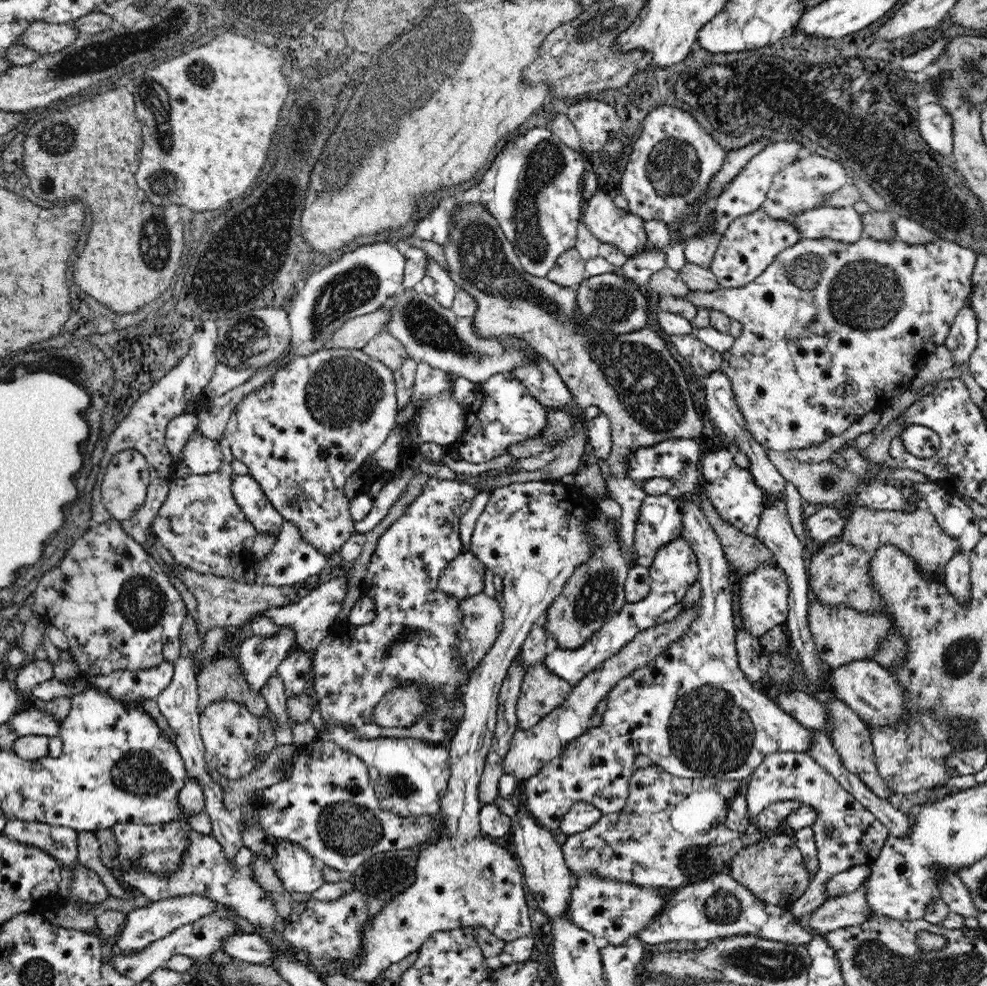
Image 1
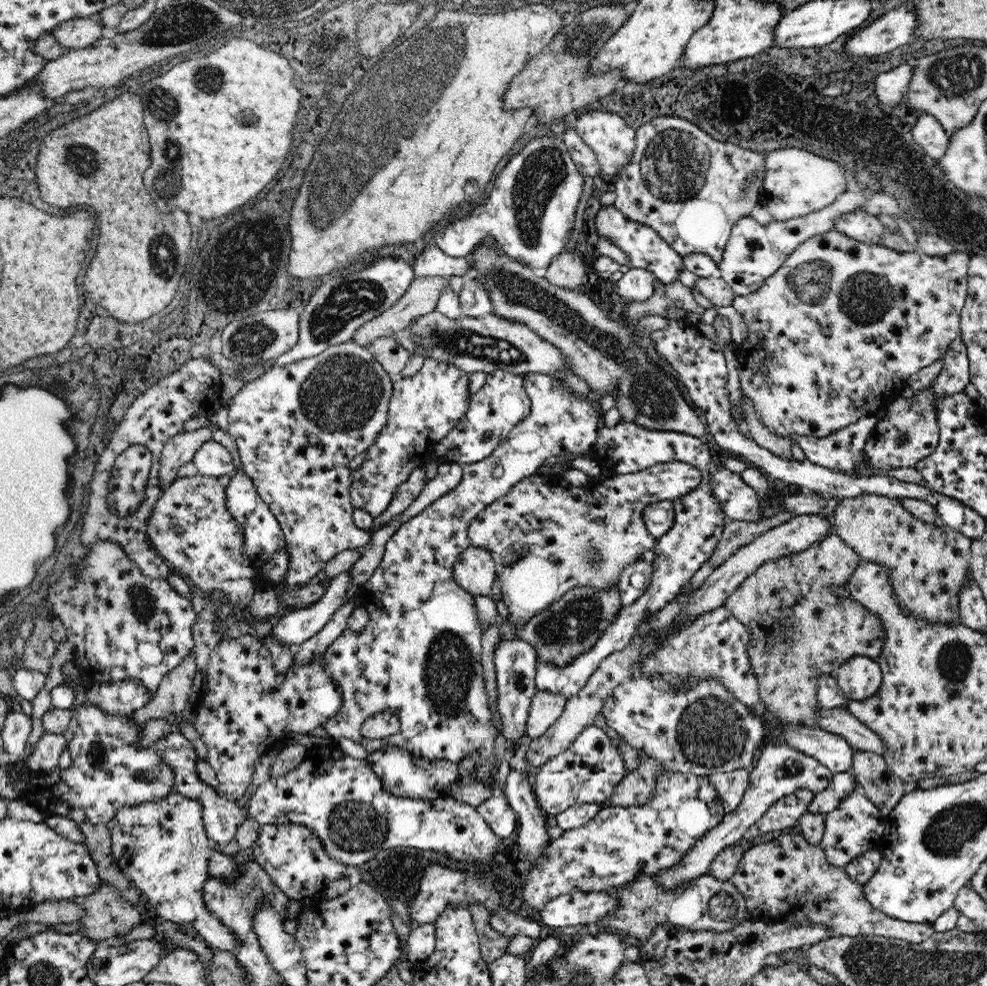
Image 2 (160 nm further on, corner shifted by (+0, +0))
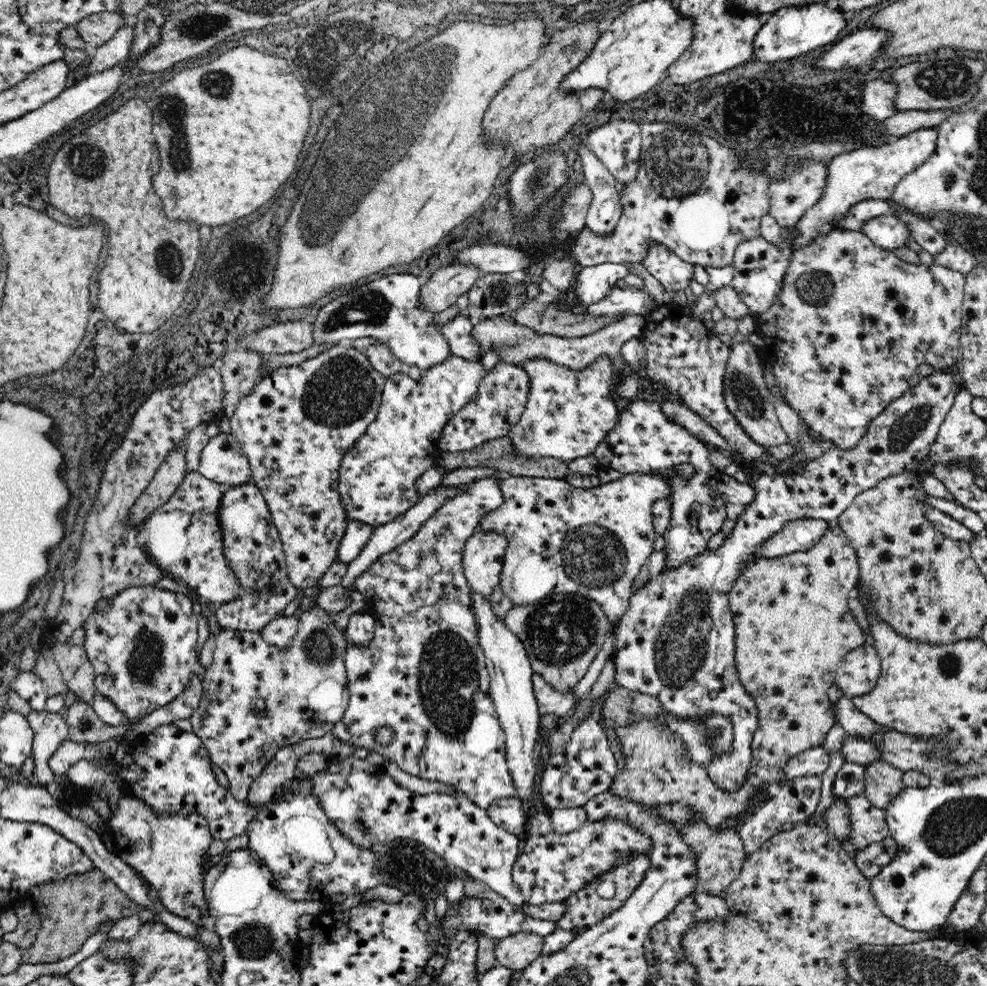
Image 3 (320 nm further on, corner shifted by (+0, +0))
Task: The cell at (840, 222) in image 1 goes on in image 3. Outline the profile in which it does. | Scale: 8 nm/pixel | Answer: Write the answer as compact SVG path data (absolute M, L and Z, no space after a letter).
M894 214L869 220L862 231L876 246L892 252L900 247L908 247L909 240L913 238L907 224Z

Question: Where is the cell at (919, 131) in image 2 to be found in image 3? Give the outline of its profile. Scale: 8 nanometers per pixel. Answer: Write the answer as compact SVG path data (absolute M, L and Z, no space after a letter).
M937 127L923 128L895 139L890 144L862 146L835 156L826 166L826 186L822 196L794 224L788 247L794 252L808 246L816 237L845 230L841 228L841 220L852 207L864 200L887 201L896 184L932 156L936 142Z

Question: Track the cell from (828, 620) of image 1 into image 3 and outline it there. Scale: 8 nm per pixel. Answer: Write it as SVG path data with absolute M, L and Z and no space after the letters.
M833 524L824 533L824 536L814 545L812 548L806 550L806 552L790 552L790 554L784 554L784 556L776 556L776 558L760 558L748 567L742 576L736 581L734 588L729 594L729 605L734 615L735 625L735 644L734 644L734 665L736 665L736 673L738 673L738 679L742 683L742 687L746 689L746 693L756 701L756 708L758 709L758 728L754 730L754 736L752 736L752 742L750 742L750 749L752 749L752 764L750 768L746 770L746 780L736 788L736 790L725 790L720 788L711 778L709 778L706 765L695 762L689 758L687 753L687 746L682 742L681 738L678 738L669 728L659 722L659 718L649 718L649 716L640 716L640 718L634 718L630 720L630 724L626 726L620 726L615 724L613 720L609 720L605 714L603 714L601 705L595 707L591 720L600 722L600 726L604 727L605 732L612 730L618 737L618 743L621 746L622 753L625 758L625 766L620 774L618 773L610 785L611 790L615 792L620 798L627 798L634 802L643 802L648 806L656 806L656 804L670 804L673 802L686 805L690 807L694 813L703 819L710 827L720 827L722 824L732 824L732 822L743 822L743 824L750 818L749 810L756 804L760 803L760 806L770 798L774 790L779 787L780 782L784 780L785 774L783 768L785 764L792 757L803 753L809 748L820 746L823 744L828 731L834 727L834 710L832 704L830 704L827 692L830 686L835 682L836 671L839 664L842 662L844 655L854 648L858 648L865 643L864 633L862 628L858 626L856 620L850 610L848 609L848 596L850 596L850 590L858 585L858 562L857 554L852 546L851 540L848 535L839 527L839 525Z

